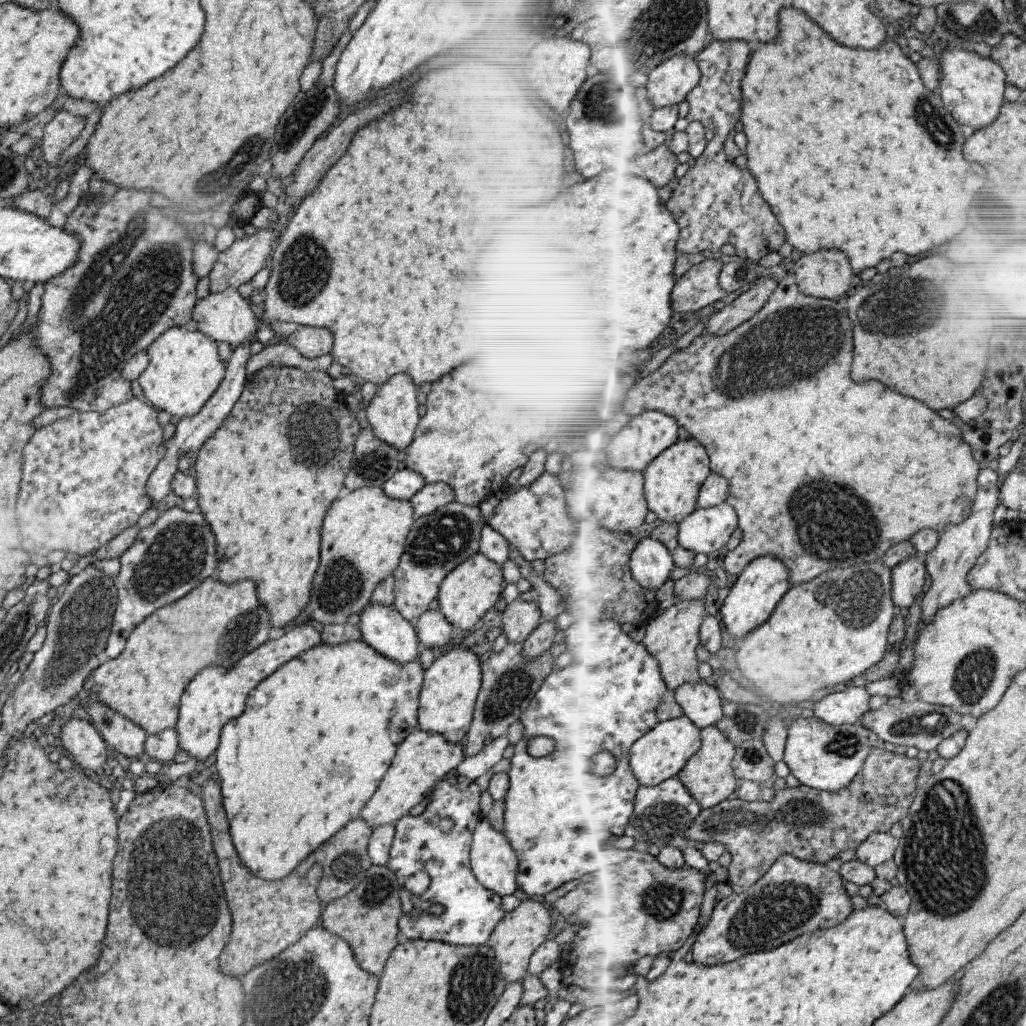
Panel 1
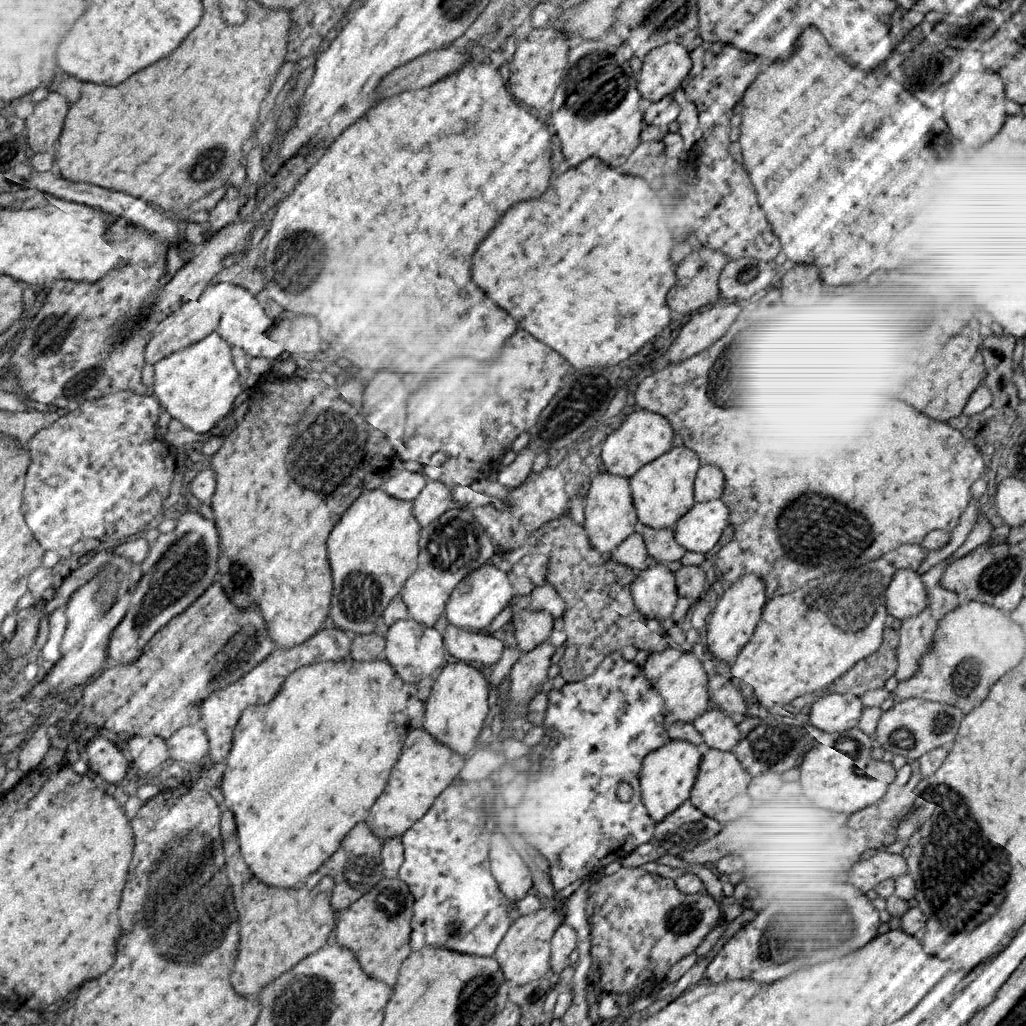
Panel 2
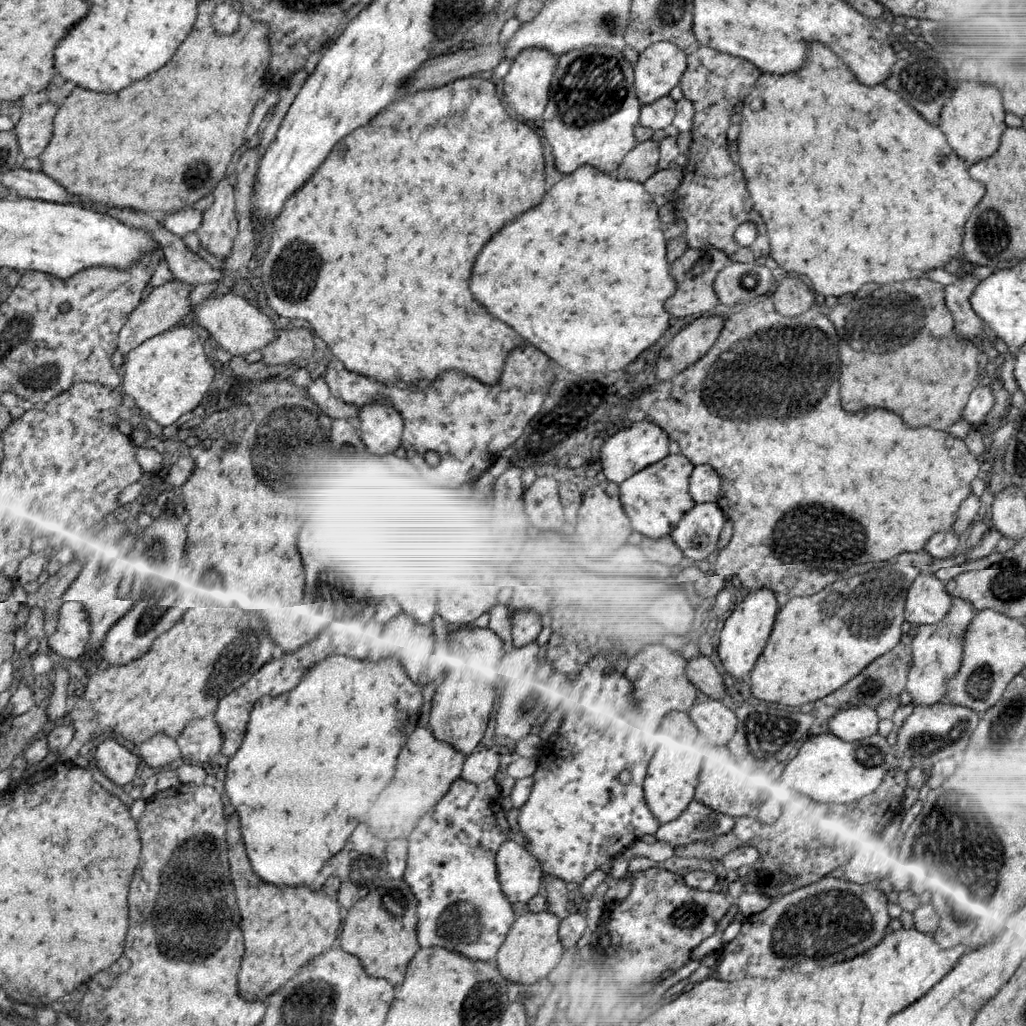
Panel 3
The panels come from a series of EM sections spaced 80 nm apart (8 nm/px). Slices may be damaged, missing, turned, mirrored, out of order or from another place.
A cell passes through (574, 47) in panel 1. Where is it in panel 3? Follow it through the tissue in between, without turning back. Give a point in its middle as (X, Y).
(525, 88)

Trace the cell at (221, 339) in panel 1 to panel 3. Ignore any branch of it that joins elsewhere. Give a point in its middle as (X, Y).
(238, 328)

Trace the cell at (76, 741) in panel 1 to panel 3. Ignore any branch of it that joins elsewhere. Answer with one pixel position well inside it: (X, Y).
(121, 766)

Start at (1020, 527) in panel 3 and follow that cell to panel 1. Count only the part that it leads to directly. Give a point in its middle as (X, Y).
(1019, 493)

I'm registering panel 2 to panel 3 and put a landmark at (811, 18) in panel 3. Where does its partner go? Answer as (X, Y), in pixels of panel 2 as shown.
(817, 13)

